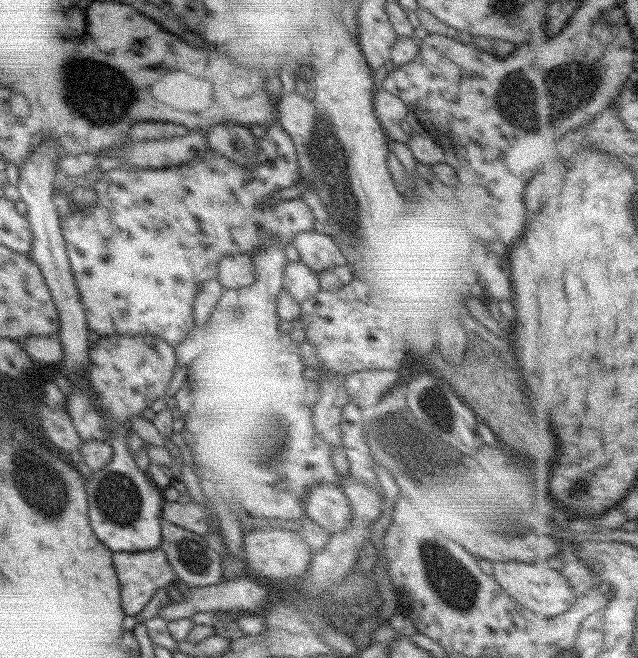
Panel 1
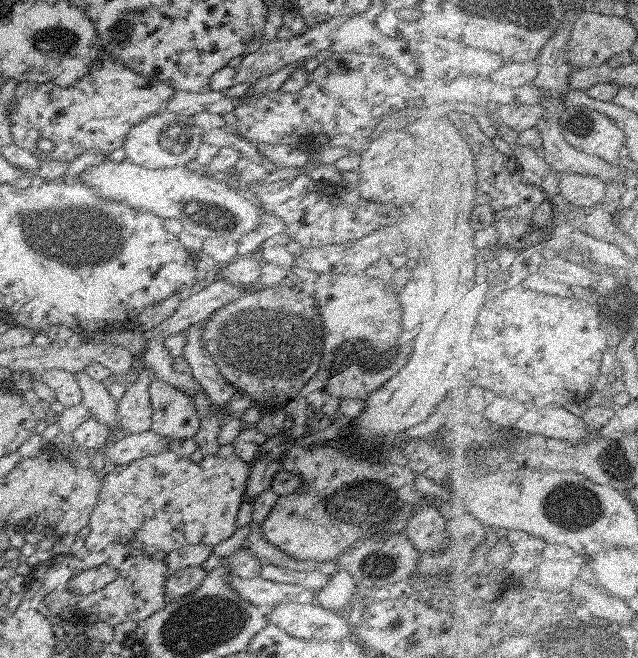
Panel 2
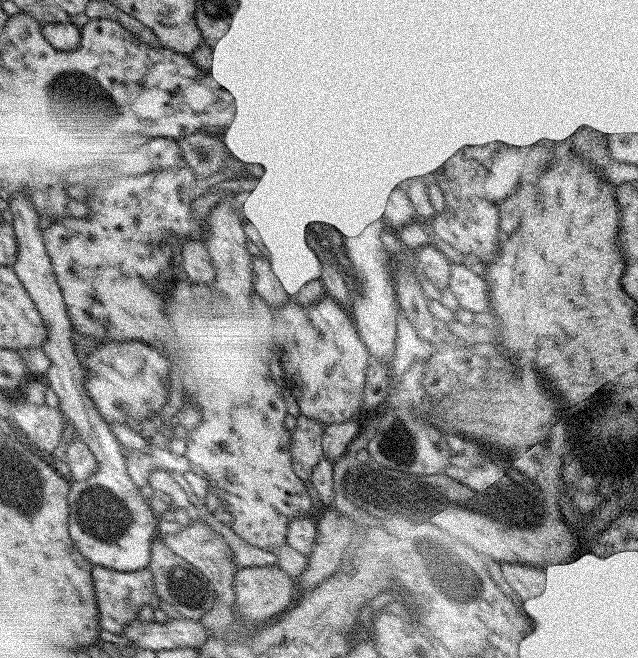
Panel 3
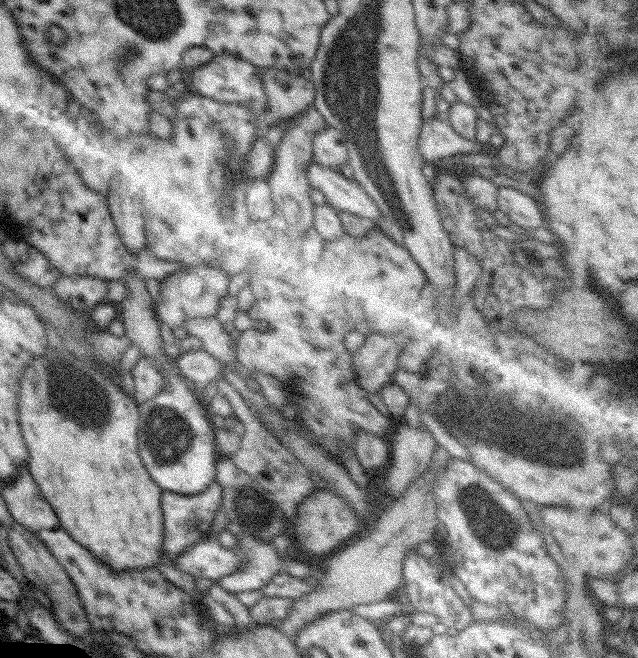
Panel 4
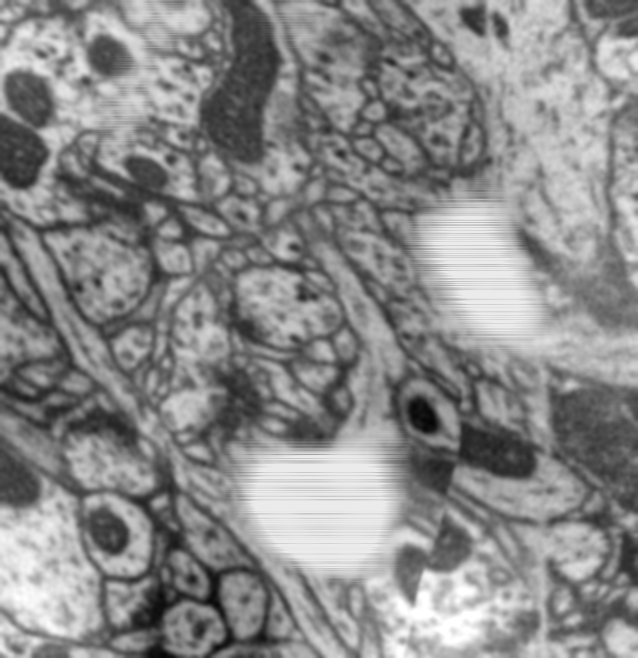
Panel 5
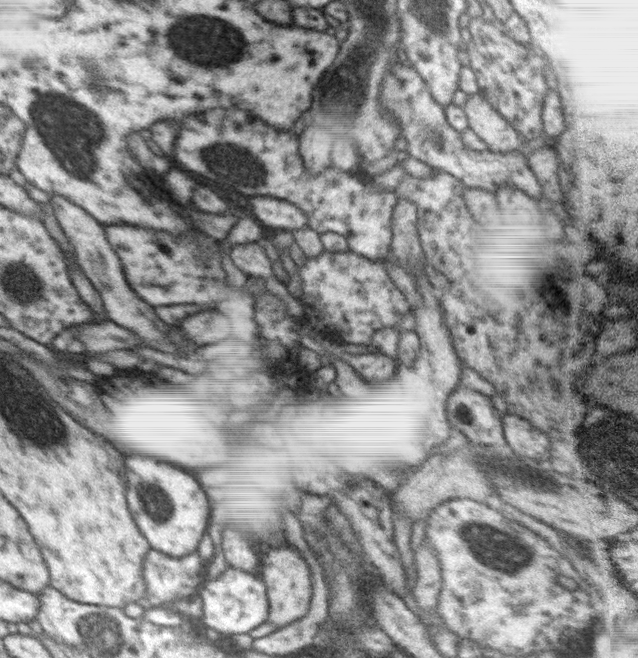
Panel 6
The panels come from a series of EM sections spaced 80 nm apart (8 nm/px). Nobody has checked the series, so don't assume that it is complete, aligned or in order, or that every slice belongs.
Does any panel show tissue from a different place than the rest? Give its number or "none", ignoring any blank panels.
2

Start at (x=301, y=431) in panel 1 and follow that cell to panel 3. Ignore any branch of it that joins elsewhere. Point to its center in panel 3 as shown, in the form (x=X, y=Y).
(x=245, y=448)

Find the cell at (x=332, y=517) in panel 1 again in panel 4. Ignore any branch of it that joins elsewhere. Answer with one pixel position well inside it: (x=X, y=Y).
(x=373, y=451)

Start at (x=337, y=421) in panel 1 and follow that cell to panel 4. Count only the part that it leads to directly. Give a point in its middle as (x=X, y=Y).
(x=376, y=363)

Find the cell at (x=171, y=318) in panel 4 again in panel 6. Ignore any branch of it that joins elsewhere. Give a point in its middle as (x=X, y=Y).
(x=206, y=328)

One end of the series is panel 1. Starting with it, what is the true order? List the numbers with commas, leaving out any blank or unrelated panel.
1, 3, 4, 5, 6

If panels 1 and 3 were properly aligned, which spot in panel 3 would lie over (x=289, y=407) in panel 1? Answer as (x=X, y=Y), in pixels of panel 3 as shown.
(x=281, y=452)

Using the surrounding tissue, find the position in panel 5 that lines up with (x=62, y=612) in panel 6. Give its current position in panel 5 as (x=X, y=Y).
(x=10, y=642)

